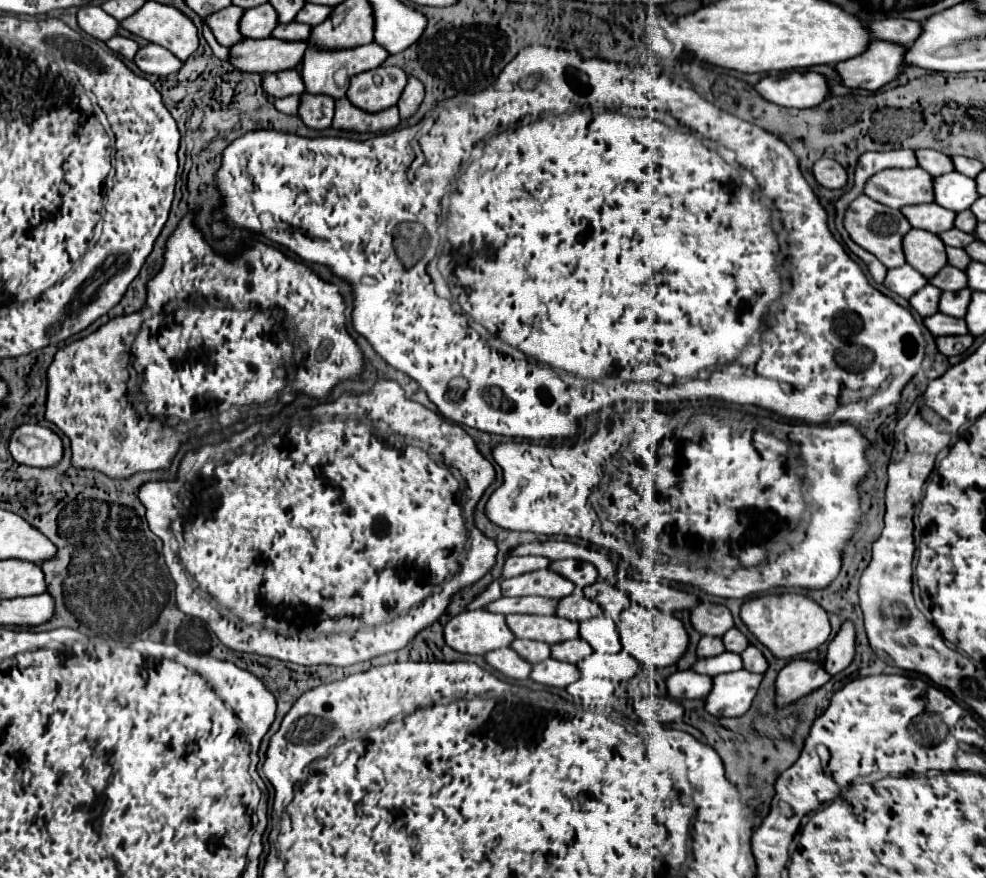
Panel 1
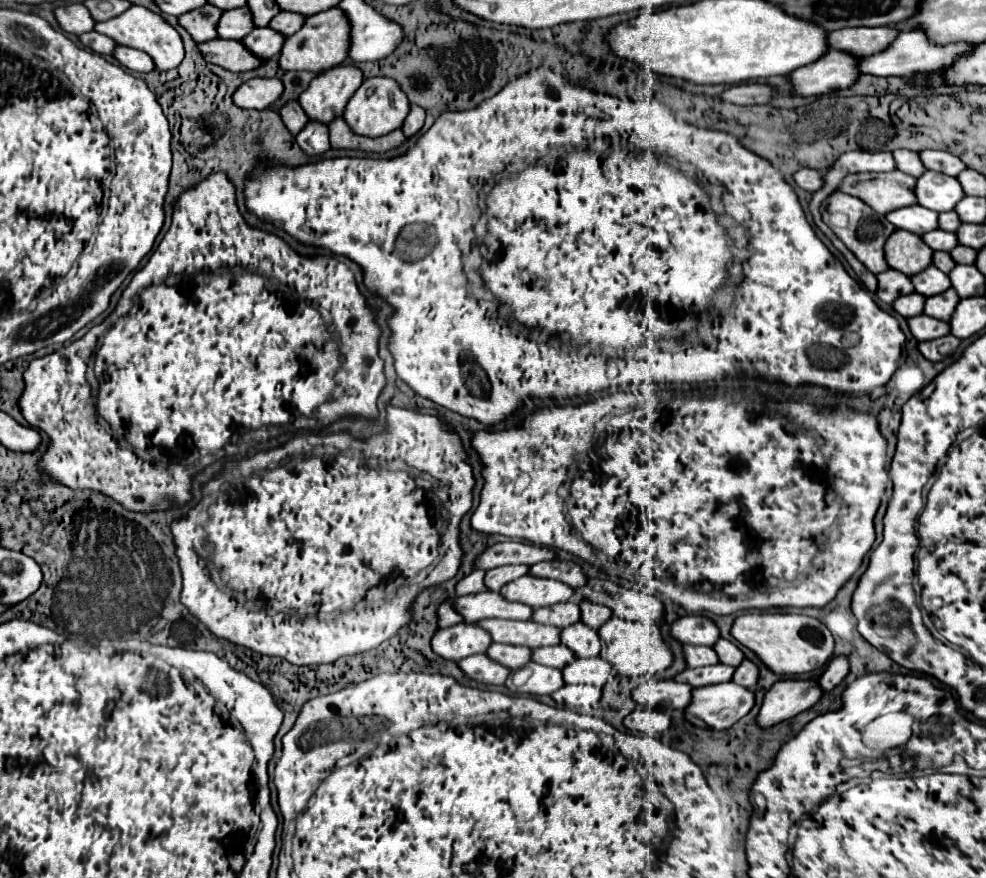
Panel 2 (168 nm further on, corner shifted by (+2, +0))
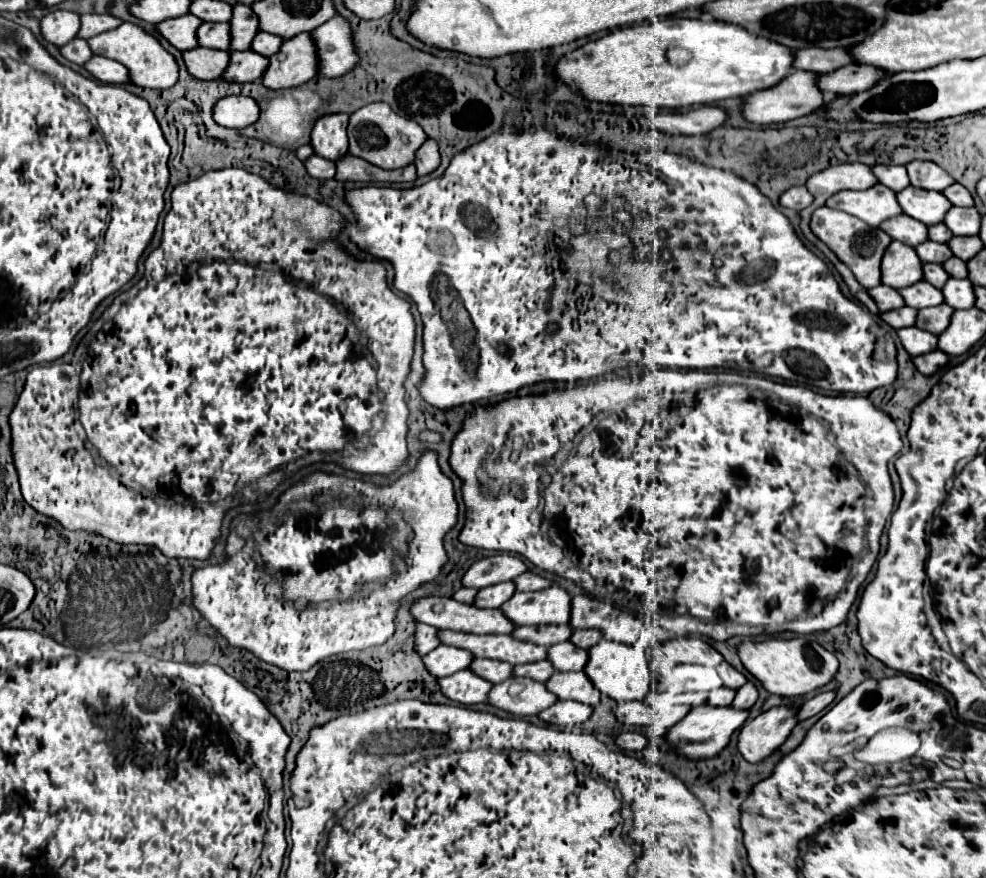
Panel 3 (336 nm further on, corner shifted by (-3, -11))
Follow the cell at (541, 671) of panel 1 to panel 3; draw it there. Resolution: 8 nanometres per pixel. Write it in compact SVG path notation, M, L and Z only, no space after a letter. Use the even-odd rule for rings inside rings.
M512 677L505 682L495 684L495 688L489 692L489 704L515 714L515 716L533 716L543 712L545 708L553 706L559 698L545 688L543 682L531 680L527 677ZM514 678L525 684L525 690L519 696L509 696L508 690Z

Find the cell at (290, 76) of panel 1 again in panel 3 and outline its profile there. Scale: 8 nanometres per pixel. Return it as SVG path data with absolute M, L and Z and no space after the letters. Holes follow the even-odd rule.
M225 96L213 108L215 122L227 128L247 128L259 120L261 108L251 96Z

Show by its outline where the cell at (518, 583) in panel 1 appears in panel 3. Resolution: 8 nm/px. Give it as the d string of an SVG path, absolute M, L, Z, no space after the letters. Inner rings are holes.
M559 586L539 592L515 592L513 600L503 604L501 610L517 626L567 624L571 618L571 596Z

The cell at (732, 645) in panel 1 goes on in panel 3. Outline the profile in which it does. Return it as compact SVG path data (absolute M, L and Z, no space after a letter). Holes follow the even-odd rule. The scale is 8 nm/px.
M721 662L719 666L717 666L717 672L719 672L719 676L721 676L721 680L723 680L723 686L727 686L727 688L741 688L743 684L745 684L745 676L739 672L739 670L735 670L729 662Z

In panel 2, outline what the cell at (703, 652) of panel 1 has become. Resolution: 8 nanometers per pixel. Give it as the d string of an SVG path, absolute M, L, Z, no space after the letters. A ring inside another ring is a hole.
M684 645L684 659L690 669L718 663L716 651L712 647L696 647L696 645Z

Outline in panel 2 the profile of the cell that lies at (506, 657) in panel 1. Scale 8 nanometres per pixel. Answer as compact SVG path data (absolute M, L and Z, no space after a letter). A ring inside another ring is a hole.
M472 655L458 661L458 667L470 681L478 681L484 685L504 685L508 677L508 669L488 659L486 655Z

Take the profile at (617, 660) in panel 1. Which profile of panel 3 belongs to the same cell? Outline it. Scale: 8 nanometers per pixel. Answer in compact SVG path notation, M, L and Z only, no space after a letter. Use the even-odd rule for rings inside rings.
M557 672L545 682L545 686L557 694L559 700L577 700L589 706L599 704L601 692L597 692L585 672Z

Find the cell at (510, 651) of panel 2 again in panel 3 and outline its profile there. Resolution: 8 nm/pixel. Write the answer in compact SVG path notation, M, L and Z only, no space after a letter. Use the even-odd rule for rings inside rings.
M475 658L473 664L471 664L469 668L473 668L473 672L477 672L479 676L485 676L485 680L489 680L491 684L505 682L507 678L513 676L513 664L509 664L509 662L501 662L501 660Z

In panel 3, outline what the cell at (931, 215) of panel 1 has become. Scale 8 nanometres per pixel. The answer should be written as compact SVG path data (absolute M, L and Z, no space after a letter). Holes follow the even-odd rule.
M895 216L891 220L885 220L881 224L883 232L887 232L893 240L909 244L909 246L917 246L925 240L929 240L929 230L925 224L921 224L919 220L913 220L911 216Z

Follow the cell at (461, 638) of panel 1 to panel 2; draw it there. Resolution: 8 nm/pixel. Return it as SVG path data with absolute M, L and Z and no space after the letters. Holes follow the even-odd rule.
M462 621L454 627L440 629L432 637L430 645L434 653L444 657L446 661L460 661L464 657L484 653L490 647L490 643L490 635L484 629Z

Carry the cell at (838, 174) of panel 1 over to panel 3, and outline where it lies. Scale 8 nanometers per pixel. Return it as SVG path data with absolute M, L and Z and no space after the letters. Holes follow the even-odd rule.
M793 186L793 188L789 188L781 194L779 202L781 202L781 206L793 208L793 210L799 212L799 210L807 208L813 202L813 196L809 194L809 190L805 186Z

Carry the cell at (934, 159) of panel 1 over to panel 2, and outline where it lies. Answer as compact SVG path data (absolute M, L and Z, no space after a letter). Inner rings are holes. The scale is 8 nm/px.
M896 149L896 151L892 151L892 157L896 161L896 169L902 173L908 173L912 177L920 177L926 171L922 161L918 159L918 153L912 153L906 149Z

